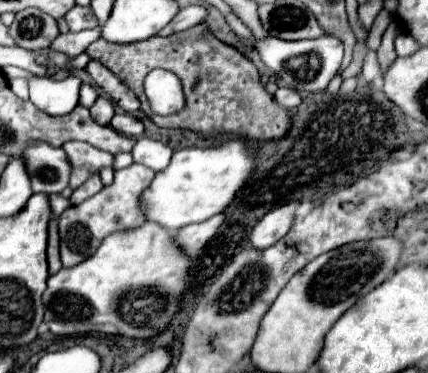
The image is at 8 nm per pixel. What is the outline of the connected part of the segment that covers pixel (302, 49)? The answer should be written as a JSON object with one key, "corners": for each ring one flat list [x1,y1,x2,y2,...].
{"corners":[[332,34,314,38,314,40,298,40,298,42,288,42,280,38,264,38,264,40,254,40,256,50,262,58,262,62,276,74,286,86,298,90,298,92,324,92,330,80,338,74,340,64,342,64,342,44,338,44,338,38]]}

